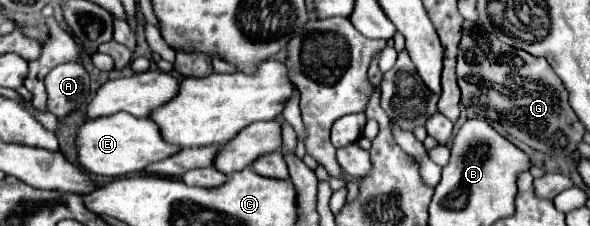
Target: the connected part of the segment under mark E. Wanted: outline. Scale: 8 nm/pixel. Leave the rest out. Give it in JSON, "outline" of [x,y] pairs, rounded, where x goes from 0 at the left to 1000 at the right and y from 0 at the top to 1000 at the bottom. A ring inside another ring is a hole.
{"outline":[[[198,496],[192,513],[141,540],[127,602],[127,655],[131,655],[131,717],[144,752],[151,752],[154,770],[188,788],[239,761],[249,726],[293,690],[293,673],[303,664],[300,646],[286,646],[273,619],[269,566],[253,522],[229,522],[215,496]]]}

